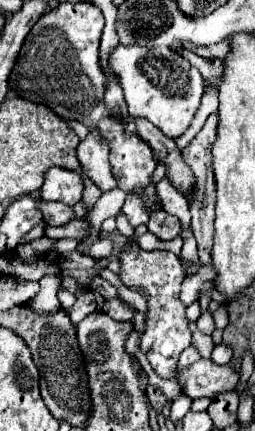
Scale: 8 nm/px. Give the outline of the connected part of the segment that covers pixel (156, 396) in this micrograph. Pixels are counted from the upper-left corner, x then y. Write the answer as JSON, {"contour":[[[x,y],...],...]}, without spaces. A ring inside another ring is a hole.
{"contour":[[[148,385],[148,387],[146,387],[146,395],[148,395],[154,411],[162,411],[162,407],[164,407],[164,403],[166,403],[166,397],[162,395],[162,391],[160,391],[158,387],[154,387],[154,385]]]}

